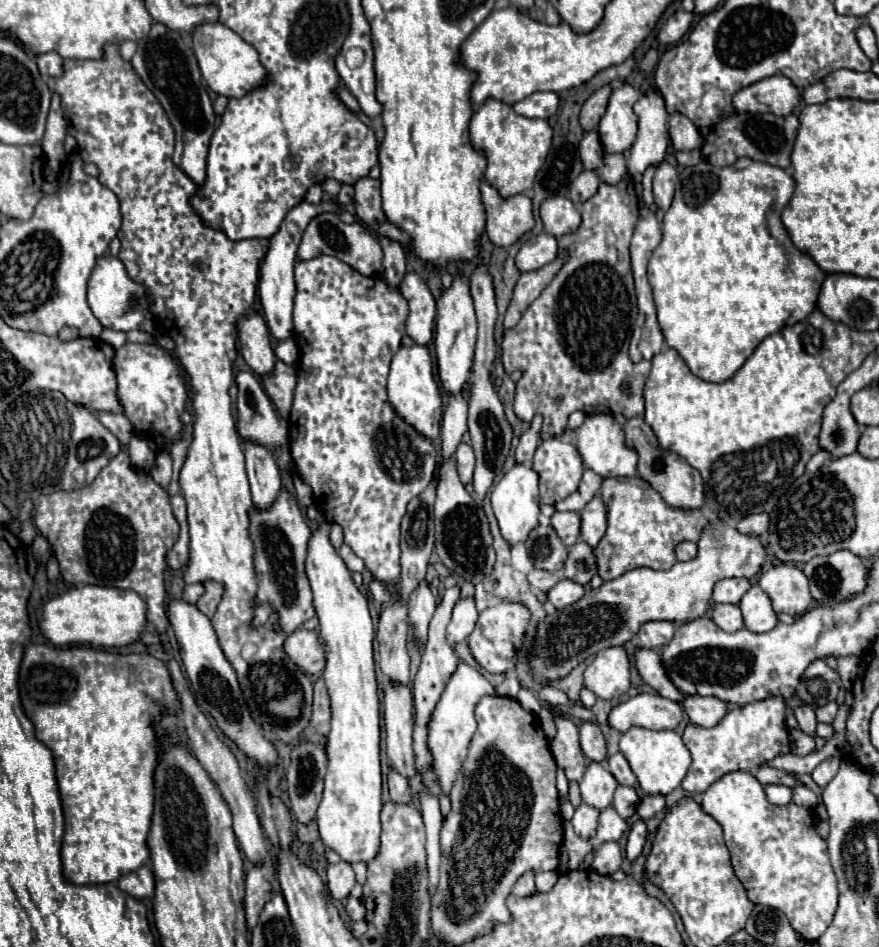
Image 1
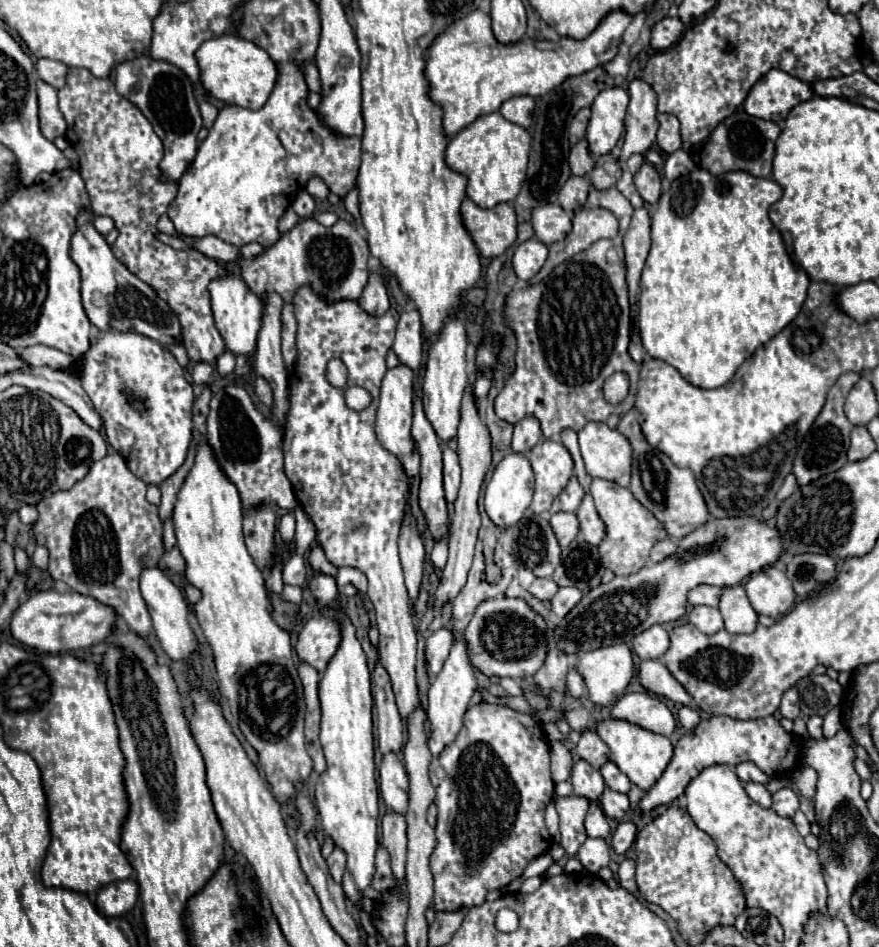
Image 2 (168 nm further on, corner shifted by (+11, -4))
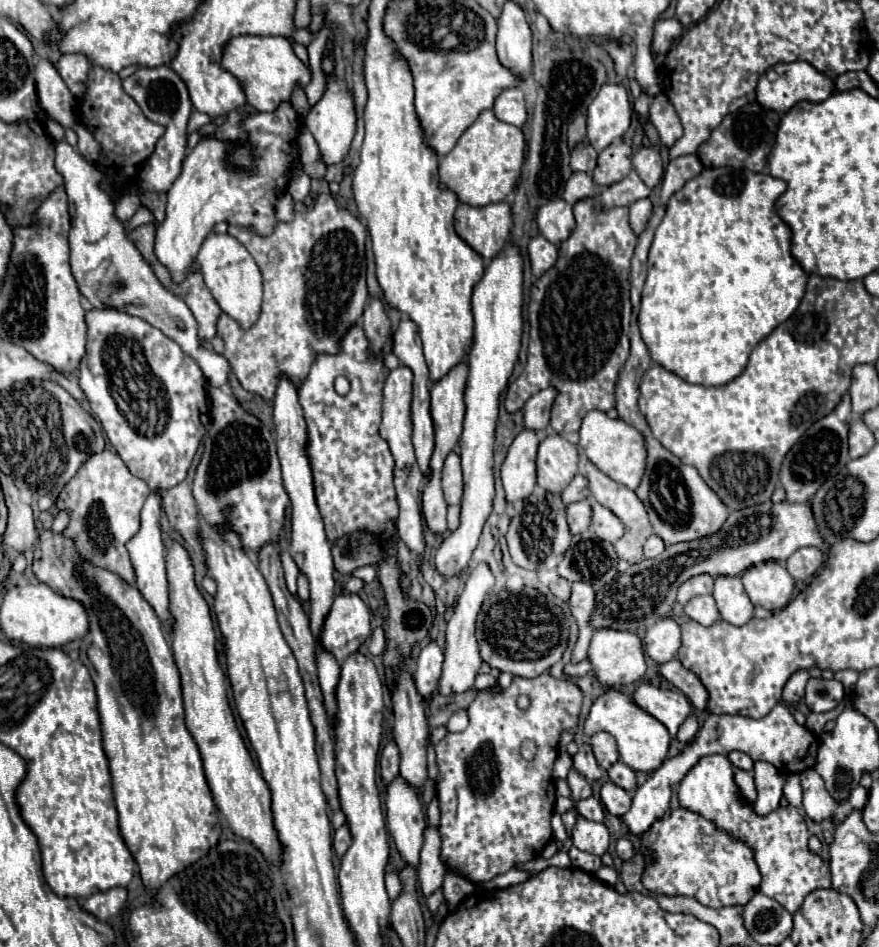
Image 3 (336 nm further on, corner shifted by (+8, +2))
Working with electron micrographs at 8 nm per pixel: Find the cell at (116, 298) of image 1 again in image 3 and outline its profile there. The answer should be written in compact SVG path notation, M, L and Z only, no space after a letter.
M64 141L56 145L54 167L64 177L64 185L68 193L68 207L70 207L70 217L72 217L72 229L68 235L70 265L72 265L72 273L76 277L80 293L96 309L118 309L154 325L166 337L174 339L186 355L196 359L196 363L200 365L210 385L224 385L230 375L228 361L222 355L214 353L212 349L200 347L200 341L196 335L198 323L192 311L180 297L176 297L172 291L162 287L152 267L142 259L134 243L126 237L124 223L120 223L114 217L114 199L108 197L98 187L98 181L102 179L98 169Z

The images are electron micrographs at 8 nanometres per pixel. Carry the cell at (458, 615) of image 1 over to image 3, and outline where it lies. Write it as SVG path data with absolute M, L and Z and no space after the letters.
M430 641L418 655L414 667L414 683L422 697L428 697L438 689L438 679L442 675L444 649L438 641Z

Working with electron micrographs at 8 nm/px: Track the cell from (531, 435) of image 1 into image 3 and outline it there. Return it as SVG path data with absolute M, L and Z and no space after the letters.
M550 387L550 389L544 389L536 395L532 395L522 413L524 413L524 427L526 429L534 429L534 431L542 431L548 427L550 423L550 409L552 409L552 401L556 397L556 391Z

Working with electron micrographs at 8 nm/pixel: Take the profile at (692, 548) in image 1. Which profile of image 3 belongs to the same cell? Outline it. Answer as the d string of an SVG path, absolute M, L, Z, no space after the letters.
M652 535L652 537L646 541L646 545L644 545L644 557L646 557L646 559L658 557L664 549L666 549L664 541L662 541L658 535Z

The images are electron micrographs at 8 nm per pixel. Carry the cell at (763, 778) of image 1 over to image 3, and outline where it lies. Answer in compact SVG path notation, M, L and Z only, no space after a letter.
M732 751L732 753L728 755L728 759L730 759L730 763L732 763L734 767L738 767L738 769L744 769L744 771L752 771L752 769L754 769L754 761L752 761L746 753Z

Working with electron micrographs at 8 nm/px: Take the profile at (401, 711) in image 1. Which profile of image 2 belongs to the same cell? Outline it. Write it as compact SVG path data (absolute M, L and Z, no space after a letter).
M385 755L379 767L381 797L391 813L407 813L409 805L409 777L397 755Z

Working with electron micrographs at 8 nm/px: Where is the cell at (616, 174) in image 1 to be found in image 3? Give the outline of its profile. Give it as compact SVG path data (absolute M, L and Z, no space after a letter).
M616 141L598 155L598 167L594 169L594 181L602 187L614 185L624 179L632 169L630 145Z

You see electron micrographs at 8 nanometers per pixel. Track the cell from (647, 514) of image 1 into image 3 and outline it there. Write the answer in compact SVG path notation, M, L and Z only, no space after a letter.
M588 463L586 469L588 469L586 477L588 477L588 481L590 481L592 497L594 497L600 505L604 505L606 509L610 509L610 511L624 523L624 535L614 543L614 551L618 553L618 559L628 561L628 563L638 563L638 561L642 561L642 559L644 559L644 555L642 555L642 545L646 543L646 539L648 539L650 535L654 535L654 527L650 525L650 519L646 517L646 509L644 509L642 501L638 501L638 497L636 497L636 493L634 493L632 489L626 489L624 485L612 481L608 475L604 475L604 473L602 473L598 467L594 467L592 463Z

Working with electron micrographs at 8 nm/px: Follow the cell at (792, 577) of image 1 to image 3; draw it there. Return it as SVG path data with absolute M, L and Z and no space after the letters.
M778 561L758 563L742 573L744 589L750 601L768 611L782 609L792 599L794 579Z

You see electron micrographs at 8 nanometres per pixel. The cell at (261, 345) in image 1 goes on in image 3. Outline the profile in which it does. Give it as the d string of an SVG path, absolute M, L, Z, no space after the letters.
M228 233L224 235L208 235L198 251L198 263L204 275L204 283L210 289L212 297L220 305L220 309L238 321L242 329L250 329L258 321L260 305L262 305L262 277L256 261L246 251L242 243L238 243Z

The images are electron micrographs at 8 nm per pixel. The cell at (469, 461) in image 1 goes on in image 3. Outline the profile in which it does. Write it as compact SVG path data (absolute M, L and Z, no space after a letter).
M450 453L444 461L442 467L442 491L444 499L448 505L456 505L462 501L462 489L464 489L464 479L462 479L462 465L458 453Z

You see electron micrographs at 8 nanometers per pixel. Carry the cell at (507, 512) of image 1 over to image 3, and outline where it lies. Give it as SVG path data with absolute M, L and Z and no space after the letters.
M524 429L516 435L506 453L506 459L500 467L500 475L506 501L510 505L530 497L536 487L536 451L538 435L530 429Z

